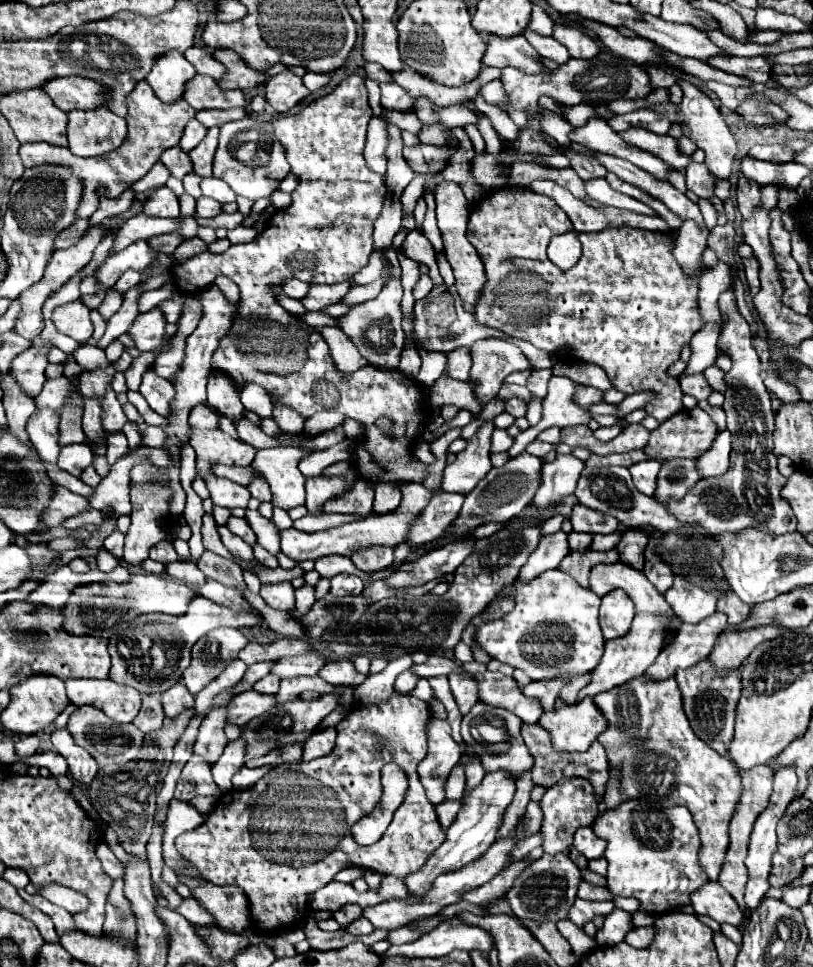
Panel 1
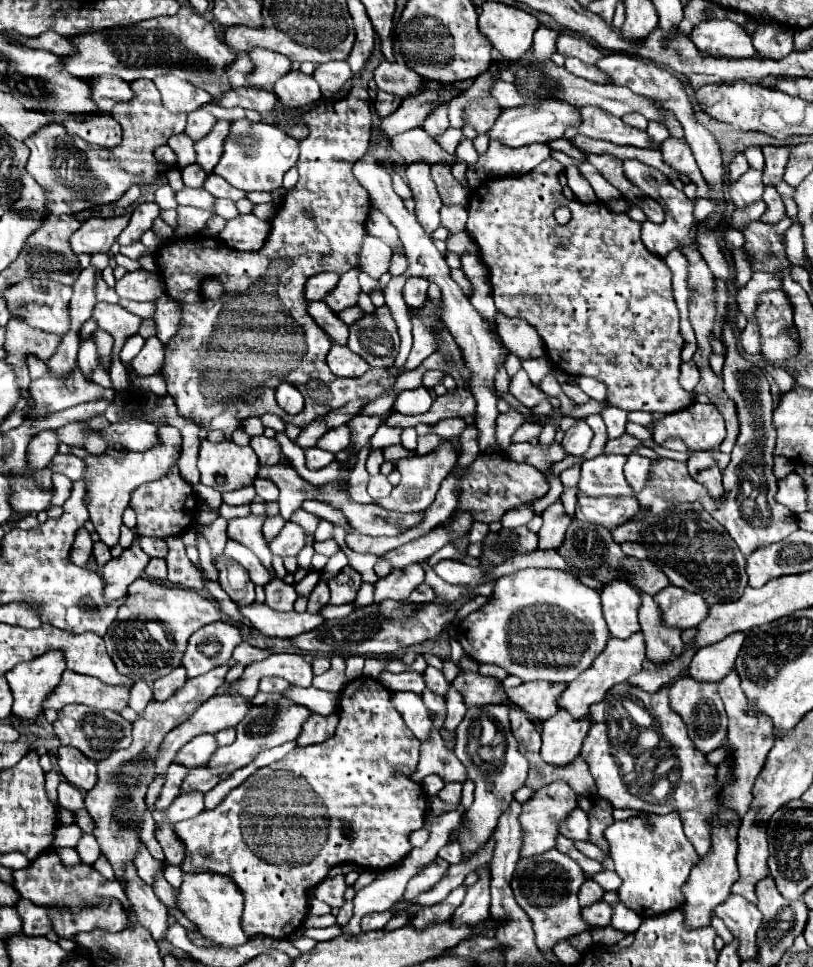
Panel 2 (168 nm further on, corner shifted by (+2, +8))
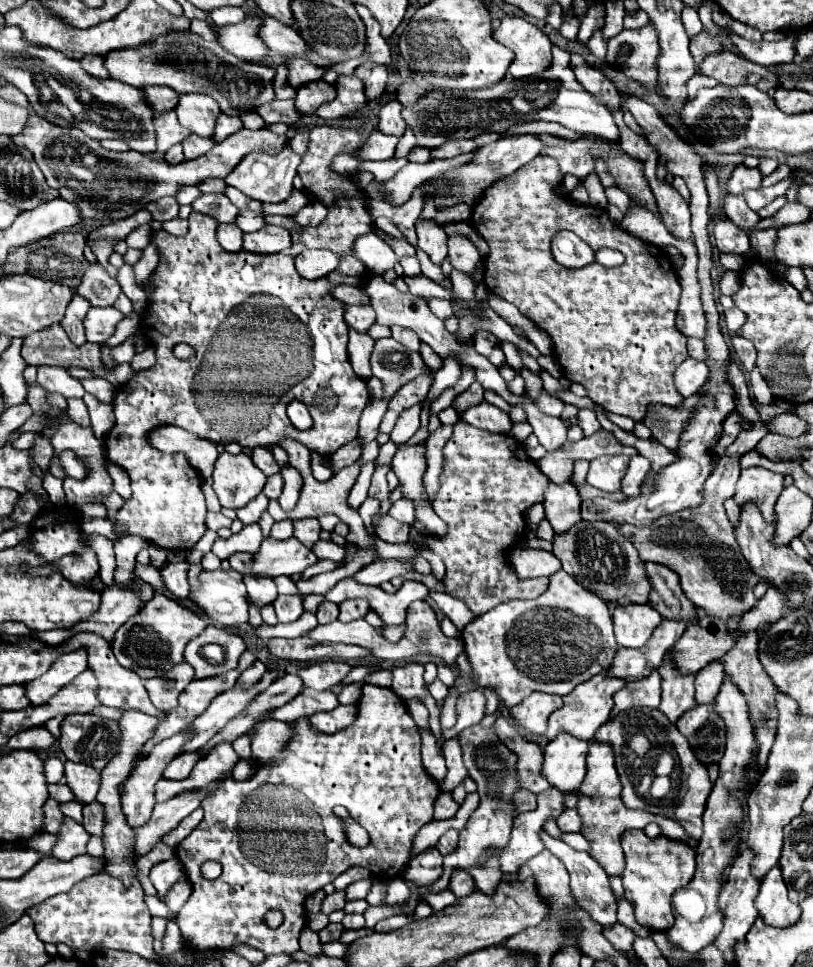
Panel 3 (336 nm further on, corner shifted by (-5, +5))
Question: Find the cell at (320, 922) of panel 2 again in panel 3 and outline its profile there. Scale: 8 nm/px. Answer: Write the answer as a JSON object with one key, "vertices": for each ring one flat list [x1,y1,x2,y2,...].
{"vertices":[[330,923,326,929,322,929,318,935,320,935,320,941,322,943,330,943,330,941,338,941,340,935,342,935,342,923]]}

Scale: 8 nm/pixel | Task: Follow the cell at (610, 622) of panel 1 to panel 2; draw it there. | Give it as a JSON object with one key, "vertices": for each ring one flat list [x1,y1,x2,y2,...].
{"vertices":[[611,582,601,590,601,604,603,604,603,618,609,626,611,636,615,638,629,638,631,634,639,632,637,622,637,608,639,596,627,582]]}

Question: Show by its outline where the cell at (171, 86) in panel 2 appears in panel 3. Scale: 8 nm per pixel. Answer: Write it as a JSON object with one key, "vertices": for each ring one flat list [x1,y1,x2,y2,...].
{"vertices":[[186,93,180,95,180,103,176,107,176,115,180,125,190,129,200,137,214,137,214,125,220,115,218,103,210,95,200,93]]}

